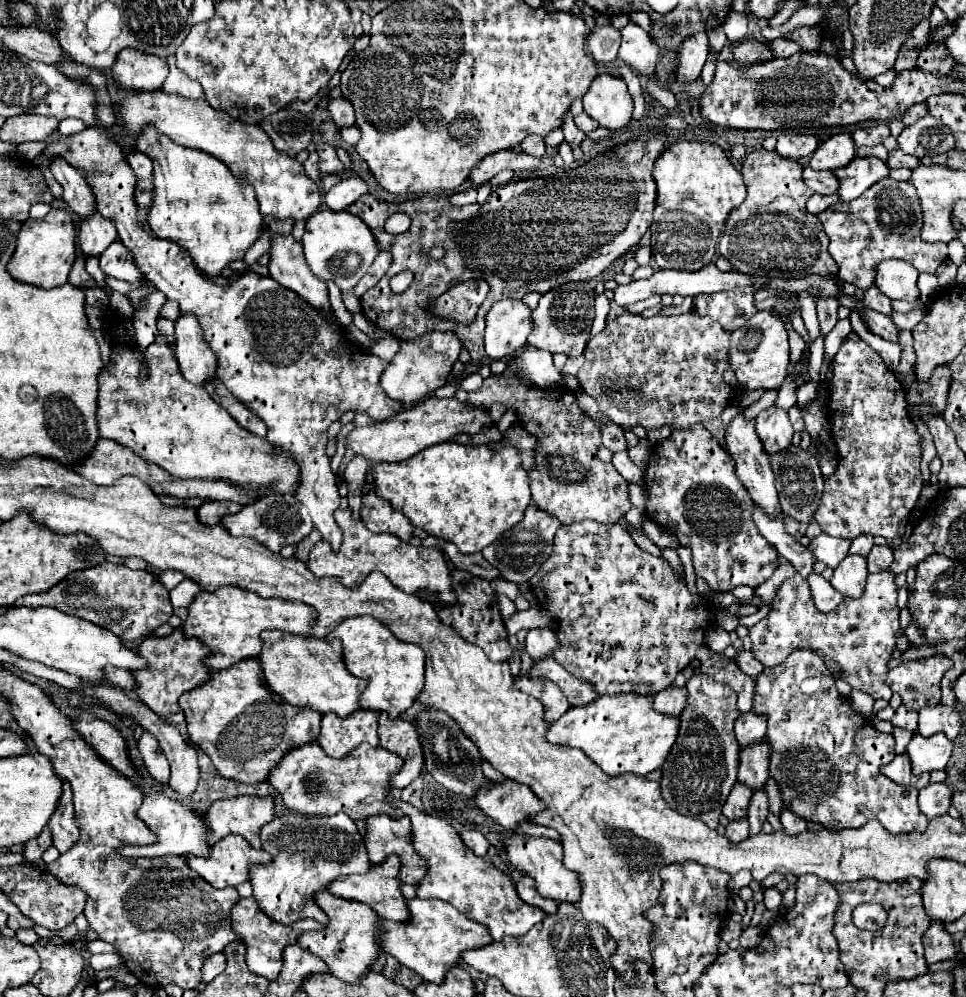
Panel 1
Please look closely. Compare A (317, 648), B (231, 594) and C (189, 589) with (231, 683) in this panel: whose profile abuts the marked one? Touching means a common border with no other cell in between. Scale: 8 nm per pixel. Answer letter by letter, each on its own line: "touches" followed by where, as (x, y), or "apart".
A: touches (281, 696)
B: touches (233, 664)
C: apart

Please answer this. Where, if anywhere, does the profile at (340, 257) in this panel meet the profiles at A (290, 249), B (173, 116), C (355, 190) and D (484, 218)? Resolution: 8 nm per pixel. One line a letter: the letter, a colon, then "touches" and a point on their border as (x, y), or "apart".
A: touches (310, 267)
B: touches (313, 214)
C: touches (335, 210)
D: touches (366, 226)

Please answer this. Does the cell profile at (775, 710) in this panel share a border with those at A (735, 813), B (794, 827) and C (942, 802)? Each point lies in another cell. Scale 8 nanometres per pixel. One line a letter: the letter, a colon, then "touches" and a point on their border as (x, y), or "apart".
A: apart
B: touches (803, 818)
C: touches (919, 808)

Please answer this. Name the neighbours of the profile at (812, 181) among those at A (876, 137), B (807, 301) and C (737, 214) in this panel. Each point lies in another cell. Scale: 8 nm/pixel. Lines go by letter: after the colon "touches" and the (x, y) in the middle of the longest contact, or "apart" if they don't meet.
A: apart
B: apart
C: touches (804, 181)

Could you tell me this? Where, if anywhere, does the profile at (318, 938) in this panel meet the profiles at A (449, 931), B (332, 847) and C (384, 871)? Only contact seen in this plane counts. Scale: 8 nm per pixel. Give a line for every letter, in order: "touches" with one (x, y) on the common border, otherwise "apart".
A: touches (377, 935)
B: touches (319, 906)
C: touches (355, 900)

